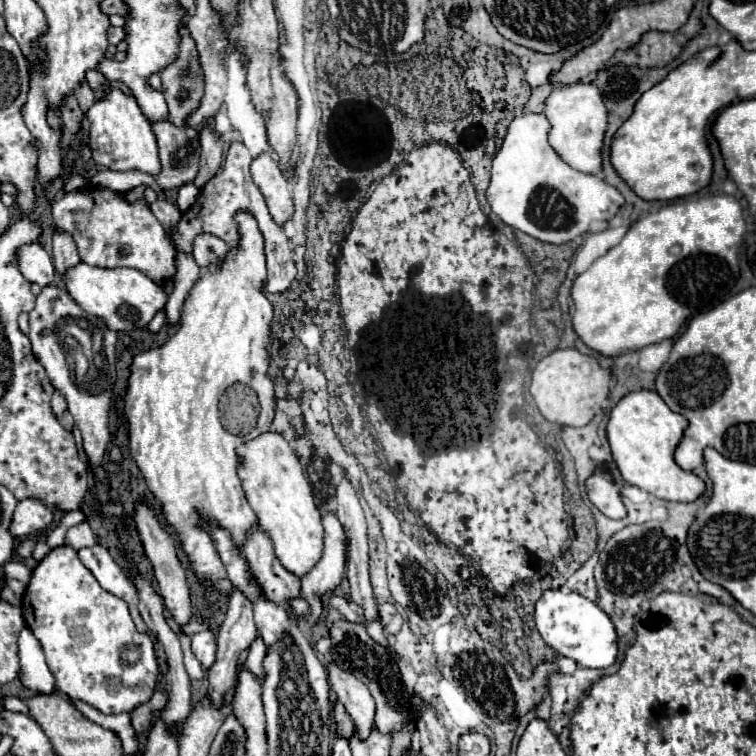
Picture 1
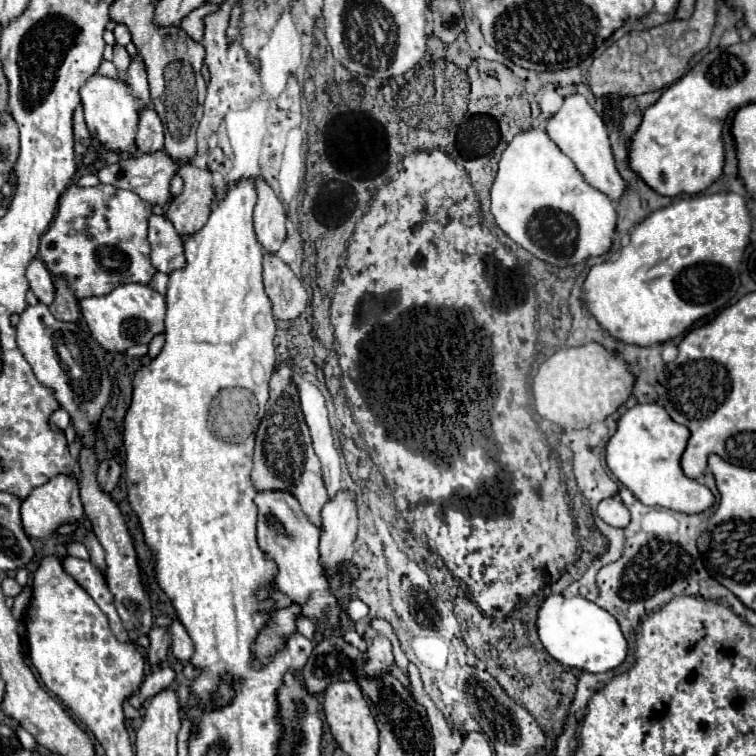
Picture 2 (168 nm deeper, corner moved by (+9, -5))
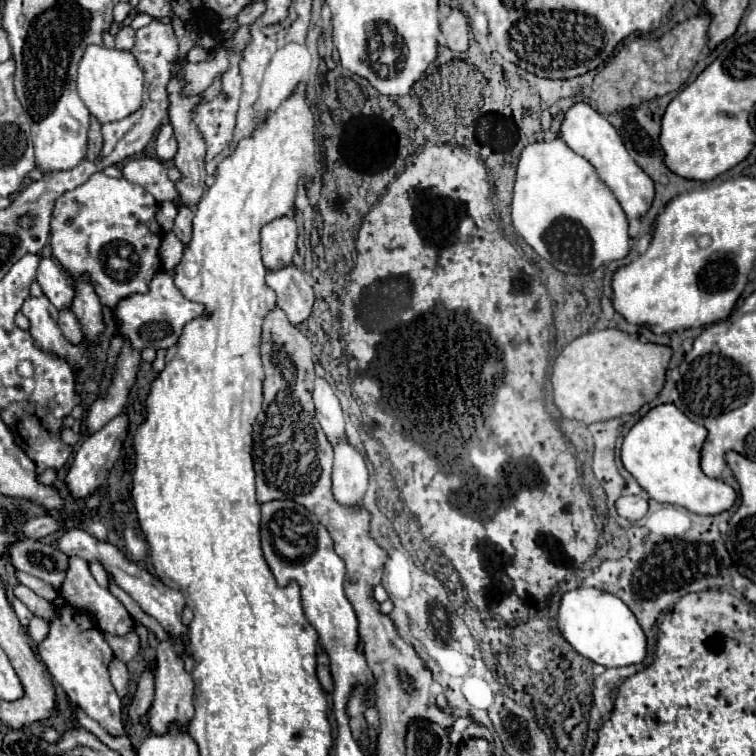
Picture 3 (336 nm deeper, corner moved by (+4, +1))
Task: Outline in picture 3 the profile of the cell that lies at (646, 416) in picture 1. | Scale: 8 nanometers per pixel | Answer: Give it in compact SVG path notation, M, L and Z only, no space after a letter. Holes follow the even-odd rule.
M659 404L651 408L621 444L621 462L651 500L683 506L693 514L719 514L735 502L735 490L721 480L707 478L699 468L699 452L705 440L705 426L689 420L675 404Z

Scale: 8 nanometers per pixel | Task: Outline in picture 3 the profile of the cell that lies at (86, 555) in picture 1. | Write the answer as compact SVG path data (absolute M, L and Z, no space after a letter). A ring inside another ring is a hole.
M71 556L69 558L69 570L67 570L67 578L61 586L61 594L77 608L85 610L91 614L91 618L95 620L95 624L107 632L107 634L115 634L115 636L125 636L127 632L133 630L135 622L131 618L131 614L127 612L127 608L103 586L97 584L97 580L93 578L93 574L89 572L89 564L87 560L81 560L79 556Z

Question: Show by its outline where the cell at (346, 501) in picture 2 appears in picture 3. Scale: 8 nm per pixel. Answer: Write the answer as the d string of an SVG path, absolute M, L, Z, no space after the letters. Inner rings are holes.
M341 442L335 448L333 464L333 496L341 506L361 508L367 490L365 458L349 444Z

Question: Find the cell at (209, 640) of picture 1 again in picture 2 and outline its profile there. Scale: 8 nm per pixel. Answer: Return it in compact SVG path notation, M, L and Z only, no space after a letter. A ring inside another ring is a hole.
M172 622L168 626L168 632L172 636L172 654L182 662L190 662L190 658L194 654L194 642L188 636L188 632L184 630L184 626L180 622Z

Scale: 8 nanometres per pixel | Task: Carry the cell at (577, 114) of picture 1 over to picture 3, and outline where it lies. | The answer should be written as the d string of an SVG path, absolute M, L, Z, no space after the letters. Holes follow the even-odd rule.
M575 102L565 112L565 118L561 122L561 138L573 152L587 158L595 166L601 180L611 188L611 192L619 200L627 218L639 218L649 210L653 194L655 194L653 180L649 180L649 176L641 172L637 162L629 156L617 130L589 102Z

